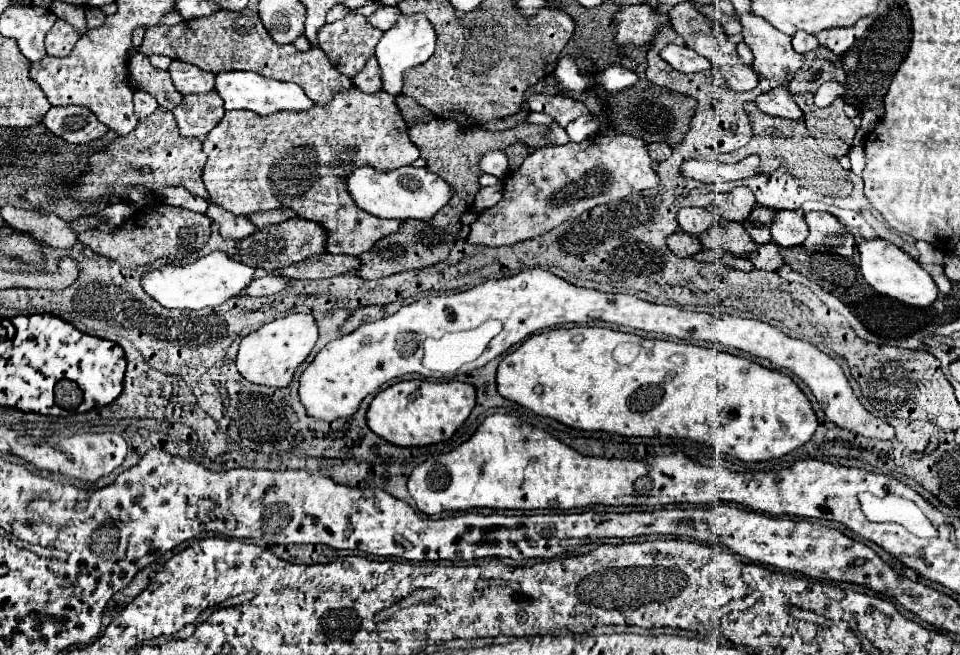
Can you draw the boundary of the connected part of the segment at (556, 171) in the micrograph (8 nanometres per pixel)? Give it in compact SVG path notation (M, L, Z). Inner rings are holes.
M625 134L593 136L589 142L539 148L525 158L517 172L505 176L503 182L503 200L483 210L469 226L469 244L493 248L511 246L541 236L599 204L621 200L631 192L655 188L659 184L655 162L649 158L645 142Z

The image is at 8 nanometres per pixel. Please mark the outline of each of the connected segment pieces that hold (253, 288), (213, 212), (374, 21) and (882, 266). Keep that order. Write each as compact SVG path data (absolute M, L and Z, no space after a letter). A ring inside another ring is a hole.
M261 274L257 278L253 278L253 284L249 284L249 288L245 288L243 296L269 296L269 294L277 294L279 290L283 290L287 286L287 280L275 274Z
M209 204L207 212L205 212L213 222L219 224L219 232L223 238L233 238L233 240L243 240L247 236L251 236L257 228L249 222L247 216L233 216L231 212Z
M381 6L375 14L367 16L367 20L369 20L371 26L379 28L381 32L385 32L385 30L389 30L389 28L397 22L399 14L401 14L401 12L399 12L397 6Z
M881 238L867 240L859 244L859 256L861 256L861 274L875 292L915 308L927 308L937 300L939 290L933 278L919 266L919 262L915 262L907 252L903 252L895 244Z

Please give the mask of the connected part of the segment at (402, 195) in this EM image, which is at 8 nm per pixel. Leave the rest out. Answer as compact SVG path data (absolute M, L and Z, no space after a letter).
M363 166L349 176L347 188L355 204L377 218L429 220L451 200L451 196L445 194L443 178L439 178L427 168L415 168L415 166L405 166L391 172L377 172L371 166Z

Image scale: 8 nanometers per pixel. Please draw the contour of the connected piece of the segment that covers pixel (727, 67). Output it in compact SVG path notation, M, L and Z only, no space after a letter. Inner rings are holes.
M691 2L677 4L677 6L673 6L673 8L669 10L669 24L673 26L673 30L675 30L679 36L683 36L685 44L687 44L691 50L695 50L697 54L705 56L705 58L711 62L713 70L723 78L723 86L725 86L725 88L729 88L729 90L733 90L733 92L747 92L747 90L753 90L753 88L757 86L759 76L757 76L757 72L753 70L753 66L745 64L745 62L739 58L739 54L737 54L737 50L735 50L735 44L733 44L727 36L723 36L723 34L721 34L721 36L715 36L715 34L713 34L713 26L711 26L709 18L703 16L701 12L697 12Z

